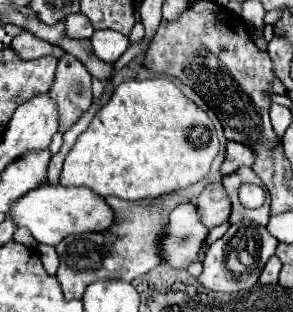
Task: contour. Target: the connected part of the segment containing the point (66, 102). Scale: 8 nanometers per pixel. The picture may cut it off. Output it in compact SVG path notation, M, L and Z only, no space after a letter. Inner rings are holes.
M64 54L58 60L56 80L50 88L50 96L58 102L60 110L60 130L66 132L84 110L92 104L90 74L86 66L72 54Z

